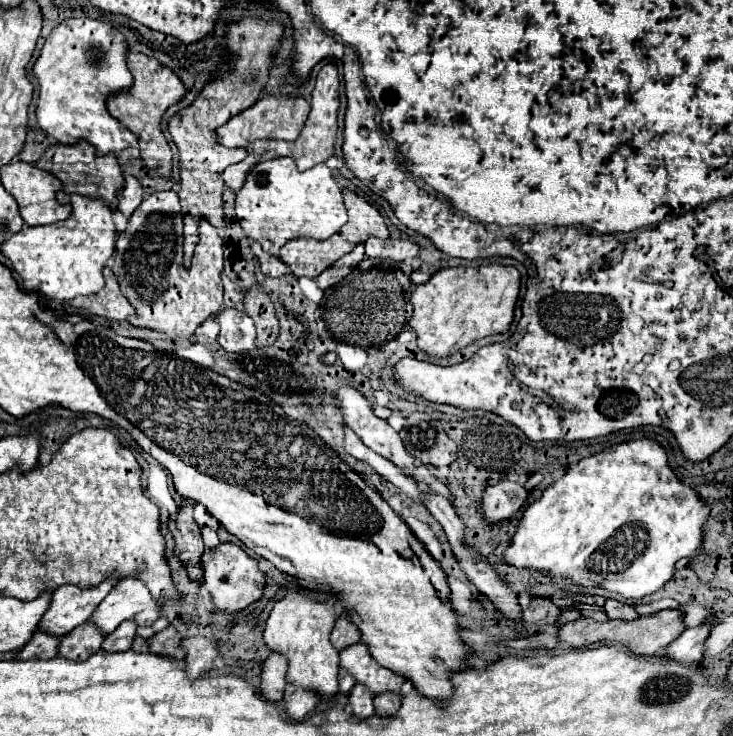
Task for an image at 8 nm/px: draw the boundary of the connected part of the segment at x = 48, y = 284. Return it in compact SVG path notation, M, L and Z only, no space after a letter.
M71 196L73 212L67 220L45 226L23 226L3 244L3 254L19 272L25 290L41 292L53 300L71 300L83 294L95 294L103 288L103 268L113 256L115 224L113 212L101 198Z

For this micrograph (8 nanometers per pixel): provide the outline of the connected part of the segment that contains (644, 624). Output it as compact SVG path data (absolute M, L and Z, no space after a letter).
M661 610L645 618L639 616L637 620L631 620L631 622L623 622L623 620L597 622L593 618L579 618L559 628L559 640L565 648L585 648L595 642L615 642L615 644L627 646L635 654L653 656L653 654L659 654L659 650L667 648L675 638L679 638L683 630L685 630L685 624L683 624L683 614L679 610Z

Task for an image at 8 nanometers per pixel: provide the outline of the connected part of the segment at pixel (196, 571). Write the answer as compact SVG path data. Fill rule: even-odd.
M179 508L169 518L169 532L175 540L175 554L189 572L189 578L201 578L201 554L205 550L197 522L191 510Z

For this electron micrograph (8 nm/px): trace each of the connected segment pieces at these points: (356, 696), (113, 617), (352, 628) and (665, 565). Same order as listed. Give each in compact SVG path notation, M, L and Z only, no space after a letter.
M355 684L355 688L349 694L349 704L351 704L353 714L357 718L369 718L369 716L375 714L375 710L373 710L373 694L371 694L371 690L367 686Z
M127 576L127 578L121 578L107 594L107 598L97 606L97 610L91 616L91 622L95 622L103 634L111 634L123 620L133 620L139 626L153 626L159 614L161 614L161 602L151 596L151 592L141 580Z
M343 610L343 614L339 616L333 632L331 632L331 644L337 648L337 650L343 650L351 644L357 644L361 640L361 634L357 630L357 626L349 620L349 612Z
M639 438L569 466L565 476L553 482L537 502L527 506L503 558L521 568L535 568L561 578L569 576L575 584L587 588L607 588L625 600L641 600L673 578L675 564L681 558L697 554L699 546L703 546L703 526L709 512L699 494L673 474L665 448L653 438Z

